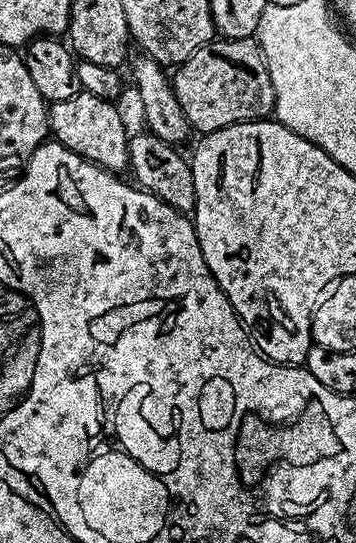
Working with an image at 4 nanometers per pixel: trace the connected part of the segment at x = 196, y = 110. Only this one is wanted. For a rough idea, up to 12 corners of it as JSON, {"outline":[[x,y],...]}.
{"outline":[[253,37],[196,48],[173,71],[199,135],[274,112]]}

